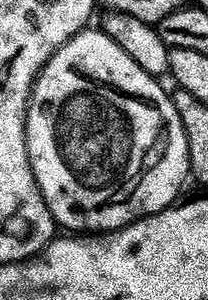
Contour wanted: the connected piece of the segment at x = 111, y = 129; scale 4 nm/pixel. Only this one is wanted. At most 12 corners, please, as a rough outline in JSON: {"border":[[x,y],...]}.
{"border":[[104,30],[33,85],[54,224],[112,233],[190,182],[170,92]]}

